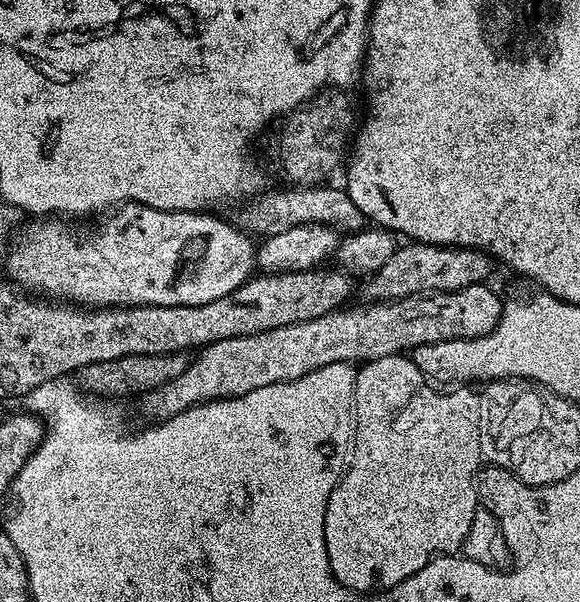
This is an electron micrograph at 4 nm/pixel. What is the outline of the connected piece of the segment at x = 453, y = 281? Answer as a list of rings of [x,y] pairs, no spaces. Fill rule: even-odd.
[[[411,242],[410,247],[399,246],[394,259],[384,261],[380,269],[365,280],[366,295],[371,304],[388,303],[396,299],[412,299],[423,293],[462,291],[487,282],[490,275],[491,256],[485,251],[453,245]],[[398,263],[398,271],[394,266]]]

